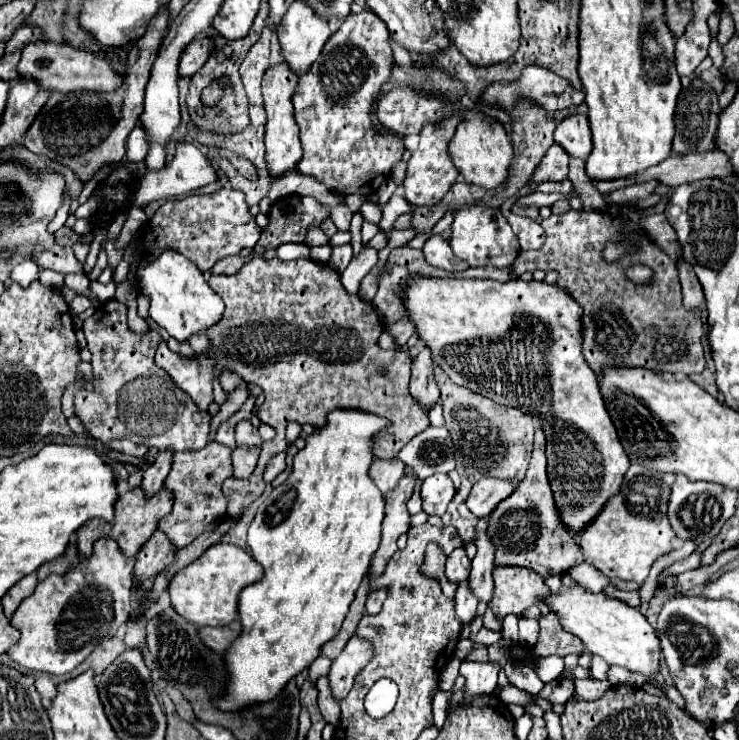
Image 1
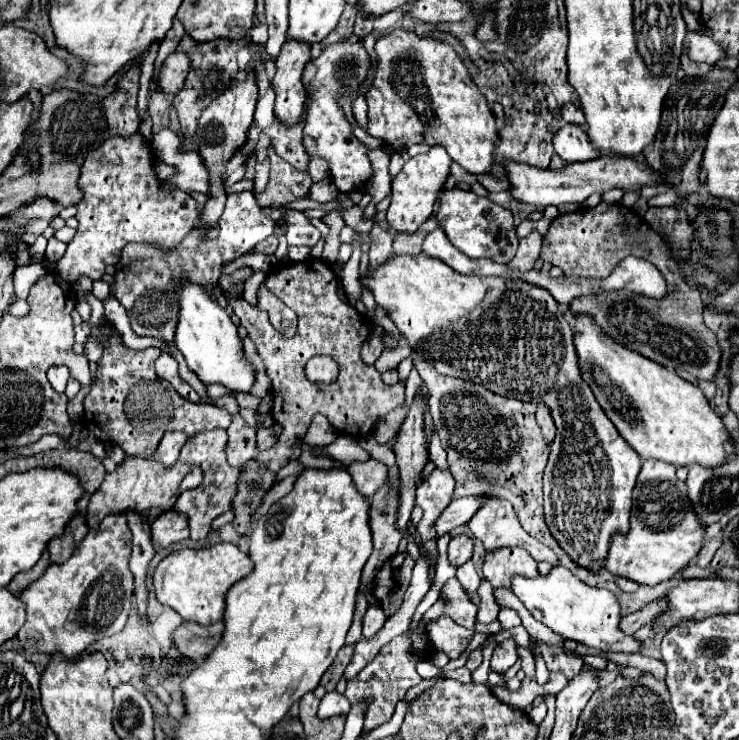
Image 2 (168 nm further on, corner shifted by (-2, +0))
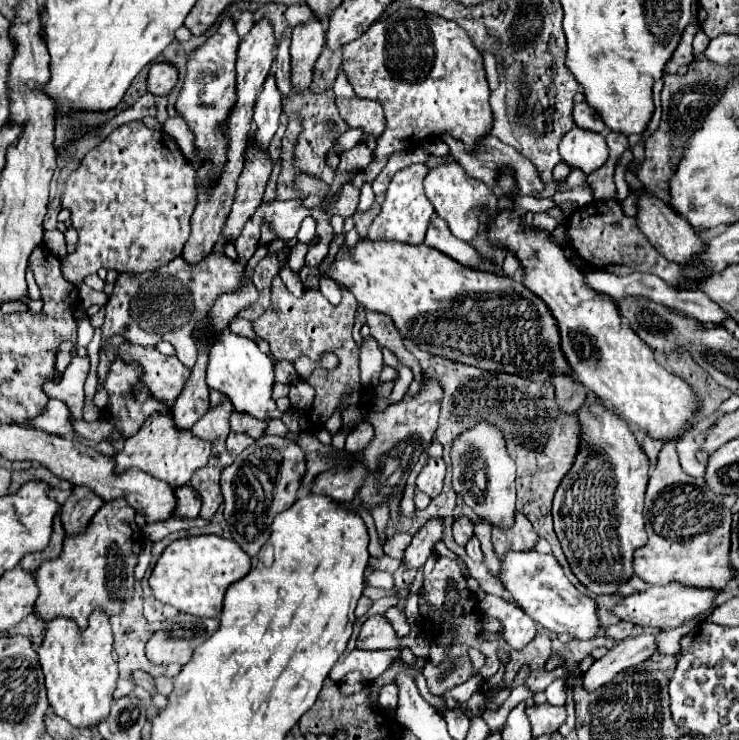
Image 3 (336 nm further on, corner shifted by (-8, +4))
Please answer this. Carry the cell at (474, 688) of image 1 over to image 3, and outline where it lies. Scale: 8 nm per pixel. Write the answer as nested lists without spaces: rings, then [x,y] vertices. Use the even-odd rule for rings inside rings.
[[[486,594],[486,598],[480,600],[478,606],[484,616],[502,620],[504,640],[510,648],[522,650],[536,636],[534,620],[530,620],[530,616],[526,616],[518,606],[506,602],[498,596],[492,596],[492,594]]]

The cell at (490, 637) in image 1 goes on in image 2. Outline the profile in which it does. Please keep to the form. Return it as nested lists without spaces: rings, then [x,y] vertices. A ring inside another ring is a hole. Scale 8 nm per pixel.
[[[440,616],[432,622],[428,622],[426,630],[428,630],[430,642],[436,648],[444,650],[452,660],[458,658],[468,644],[468,642],[460,642],[460,626],[454,624],[454,620],[448,616]]]

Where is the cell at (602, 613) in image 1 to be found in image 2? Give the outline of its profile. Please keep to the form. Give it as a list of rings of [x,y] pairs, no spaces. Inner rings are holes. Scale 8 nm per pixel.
[[[562,566],[550,568],[550,572],[546,576],[538,574],[534,578],[528,578],[528,576],[516,574],[516,576],[512,576],[510,588],[538,622],[542,622],[554,634],[558,634],[566,640],[574,640],[578,644],[600,648],[606,654],[610,654],[610,652],[636,654],[642,648],[642,644],[636,638],[626,636],[618,628],[620,606],[618,606],[616,596],[604,588],[586,586],[570,570],[566,570]]]

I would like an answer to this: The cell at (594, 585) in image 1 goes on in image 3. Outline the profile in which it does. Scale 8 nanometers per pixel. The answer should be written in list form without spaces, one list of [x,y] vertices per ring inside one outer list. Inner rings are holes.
[[[480,422],[470,432],[458,436],[452,448],[452,484],[458,496],[472,508],[472,512],[490,522],[494,528],[508,530],[514,526],[516,514],[516,466],[506,452],[502,432],[490,426],[488,422]]]

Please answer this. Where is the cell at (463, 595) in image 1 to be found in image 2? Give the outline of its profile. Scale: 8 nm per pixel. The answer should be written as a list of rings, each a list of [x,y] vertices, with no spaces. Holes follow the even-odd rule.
[[[468,560],[466,564],[462,564],[462,566],[458,568],[456,578],[460,580],[462,588],[468,590],[468,592],[476,592],[476,588],[480,586],[480,576],[478,576],[478,572],[474,570],[474,562],[472,562],[472,560]]]

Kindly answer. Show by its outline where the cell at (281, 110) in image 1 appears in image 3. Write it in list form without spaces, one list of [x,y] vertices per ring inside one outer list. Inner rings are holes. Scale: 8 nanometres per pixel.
[[[314,18],[292,30],[292,44],[290,44],[292,76],[290,76],[290,80],[292,80],[294,90],[304,92],[310,88],[312,68],[314,68],[324,44],[326,44],[326,36],[322,32],[322,24]]]

